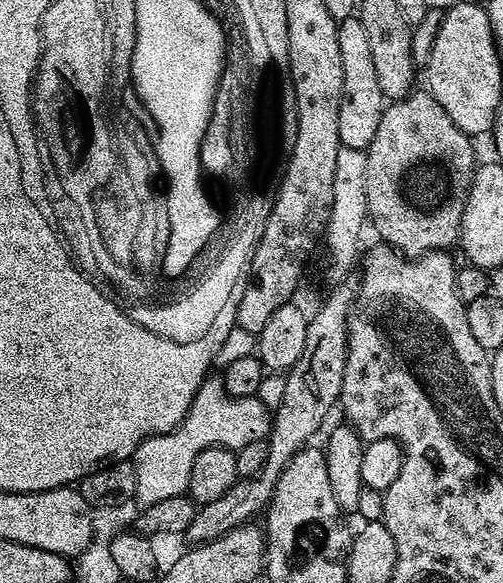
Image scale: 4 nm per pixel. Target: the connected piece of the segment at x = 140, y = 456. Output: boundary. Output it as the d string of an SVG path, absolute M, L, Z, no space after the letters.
M208 376L201 384L189 412L183 417L183 423L176 430L146 438L135 450L133 461L137 488L134 501L145 507L169 500L169 496L186 495L193 460L197 460L205 448L221 446L234 452L245 448L245 444L264 441L271 432L272 417L272 411L267 410L258 398L229 396L223 387L222 377Z

